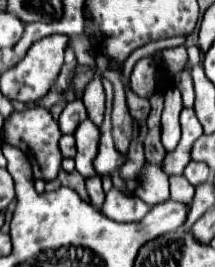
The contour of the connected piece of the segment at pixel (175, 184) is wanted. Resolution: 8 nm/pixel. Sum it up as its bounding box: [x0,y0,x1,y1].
[169,175,195,204]

